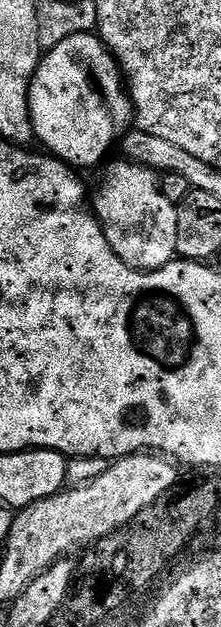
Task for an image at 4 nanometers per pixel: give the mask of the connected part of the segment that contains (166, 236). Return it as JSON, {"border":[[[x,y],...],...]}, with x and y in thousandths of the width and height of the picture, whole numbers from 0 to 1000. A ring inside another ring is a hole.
{"border":[[[570,254],[507,255],[462,265],[466,278],[430,295],[421,338],[448,348],[448,359],[475,368],[493,394],[588,429],[679,432],[747,426],[801,410],[801,327],[738,309],[724,278]]]}

